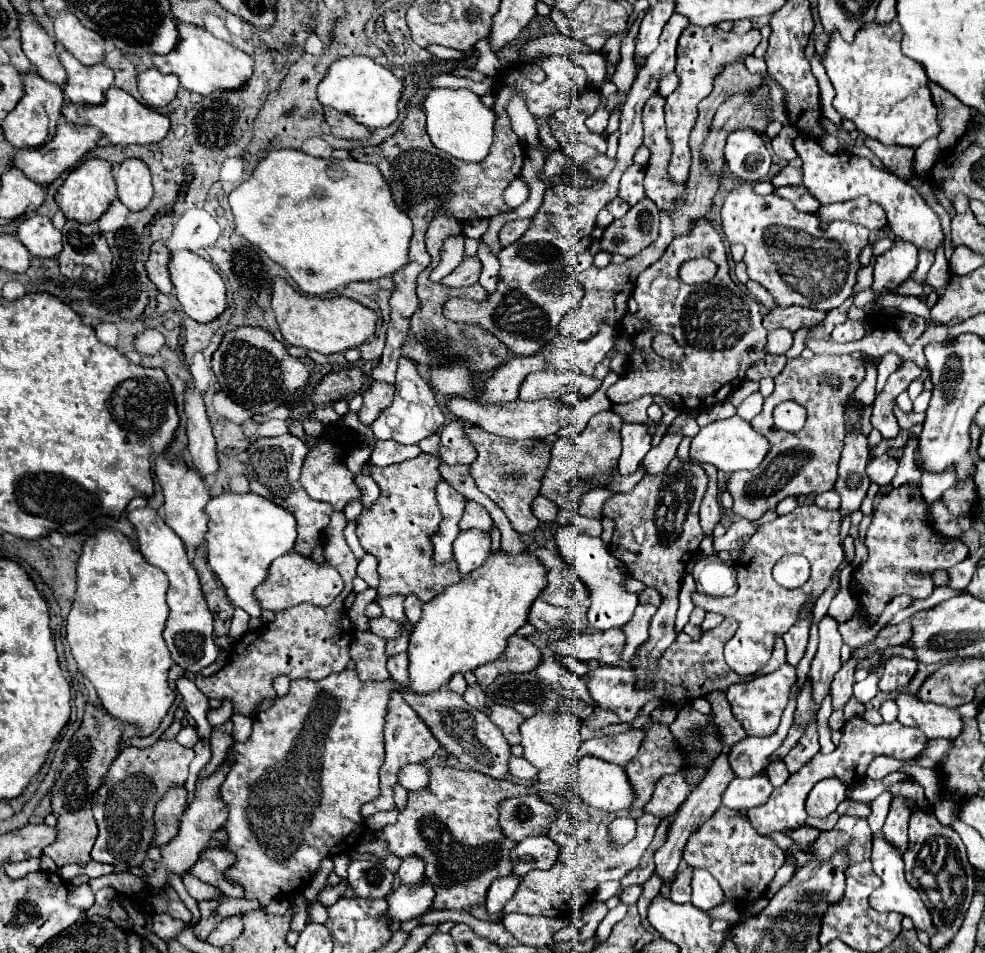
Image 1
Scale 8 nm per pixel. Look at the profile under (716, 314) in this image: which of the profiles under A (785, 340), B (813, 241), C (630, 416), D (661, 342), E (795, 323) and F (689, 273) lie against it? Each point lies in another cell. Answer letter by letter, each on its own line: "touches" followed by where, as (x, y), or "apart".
A: touches (766, 343)
B: touches (722, 235)
C: touches (635, 399)
D: touches (675, 342)
E: touches (763, 325)
F: touches (702, 283)

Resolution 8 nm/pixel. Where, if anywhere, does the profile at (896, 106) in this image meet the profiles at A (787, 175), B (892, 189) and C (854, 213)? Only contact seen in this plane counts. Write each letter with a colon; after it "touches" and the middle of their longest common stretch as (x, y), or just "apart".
A: apart
B: apart
C: apart

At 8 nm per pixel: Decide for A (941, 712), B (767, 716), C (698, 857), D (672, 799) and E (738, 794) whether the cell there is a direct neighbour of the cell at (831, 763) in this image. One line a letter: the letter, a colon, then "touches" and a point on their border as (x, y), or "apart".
A: touches (914, 727)
B: apart
C: touches (754, 827)
D: apart
E: touches (763, 803)

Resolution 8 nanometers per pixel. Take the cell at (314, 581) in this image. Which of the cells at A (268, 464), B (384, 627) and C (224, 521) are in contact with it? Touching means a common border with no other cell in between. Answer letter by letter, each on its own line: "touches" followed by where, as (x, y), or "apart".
A: touches (301, 555)
B: apart
C: touches (265, 579)

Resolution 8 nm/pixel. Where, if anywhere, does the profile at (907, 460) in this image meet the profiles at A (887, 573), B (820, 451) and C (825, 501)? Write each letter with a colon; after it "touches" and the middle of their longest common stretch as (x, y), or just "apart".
A: touches (906, 483)
B: apart
C: apart

